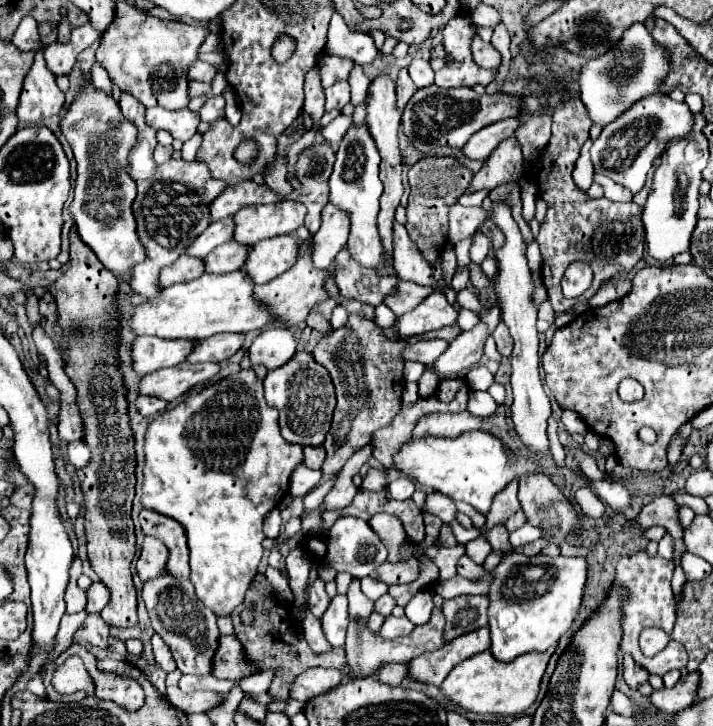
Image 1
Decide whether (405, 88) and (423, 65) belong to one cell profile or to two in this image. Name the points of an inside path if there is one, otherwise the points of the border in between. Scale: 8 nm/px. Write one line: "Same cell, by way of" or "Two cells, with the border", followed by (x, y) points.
Two cells, with the border (407, 68), (410, 78), (412, 78), (414, 84), (416, 84), (416, 86), (419, 89)

